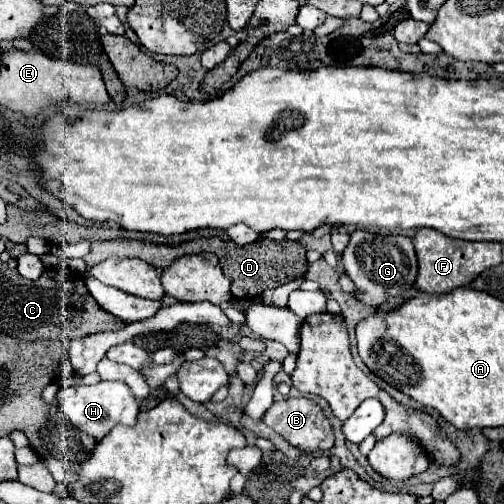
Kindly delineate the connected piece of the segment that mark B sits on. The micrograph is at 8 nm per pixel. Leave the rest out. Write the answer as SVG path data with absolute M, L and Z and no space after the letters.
M297 397L297 399L281 399L275 401L263 415L263 421L275 429L285 441L289 441L293 447L297 447L299 451L305 451L309 455L321 453L321 451L329 451L333 447L335 435L331 429L331 423L325 419L323 411L319 405L315 405L313 401L305 399L305 397Z

